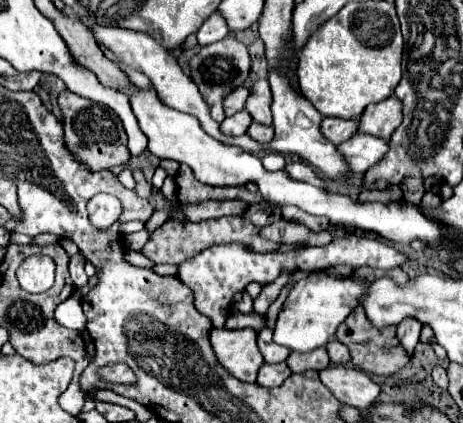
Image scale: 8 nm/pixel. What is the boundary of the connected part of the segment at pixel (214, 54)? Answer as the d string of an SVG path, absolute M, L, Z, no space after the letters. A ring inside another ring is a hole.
M228 35L228 37L220 39L220 41L216 41L216 43L200 47L192 55L192 59L190 59L190 77L198 85L202 97L210 105L214 121L218 121L218 123L222 123L224 117L226 117L224 115L224 105L222 105L224 95L234 91L236 87L244 85L248 75L250 75L250 55L248 55L248 49L234 35Z

